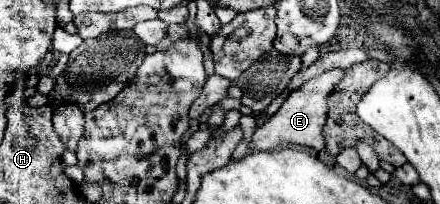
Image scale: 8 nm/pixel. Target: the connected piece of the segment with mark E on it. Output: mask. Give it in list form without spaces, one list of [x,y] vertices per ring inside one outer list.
[[[334,68],[334,70],[328,70],[328,72],[320,74],[316,80],[310,80],[300,90],[292,92],[288,96],[288,100],[282,104],[282,108],[264,126],[260,126],[254,132],[252,142],[248,144],[250,152],[258,152],[258,150],[278,150],[284,144],[308,146],[308,148],[314,148],[316,152],[324,150],[322,126],[326,122],[326,112],[328,112],[326,100],[328,100],[328,94],[332,92],[332,88],[338,84],[338,80],[342,80],[342,76],[344,76],[344,70]]]

